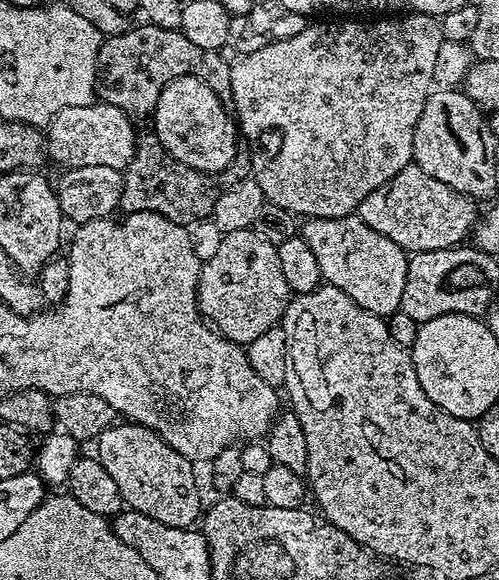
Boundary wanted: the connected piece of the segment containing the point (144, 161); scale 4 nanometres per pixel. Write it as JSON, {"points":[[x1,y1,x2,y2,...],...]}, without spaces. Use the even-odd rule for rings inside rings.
{"points":[[137,145,136,155,123,171,124,187,119,209,125,215,134,214,137,210,148,210,151,214,160,214,171,222,181,224,196,222,199,218,211,219,218,193,217,187,212,187,213,179,207,173,169,157,167,153,159,153,152,154,150,147]]}

